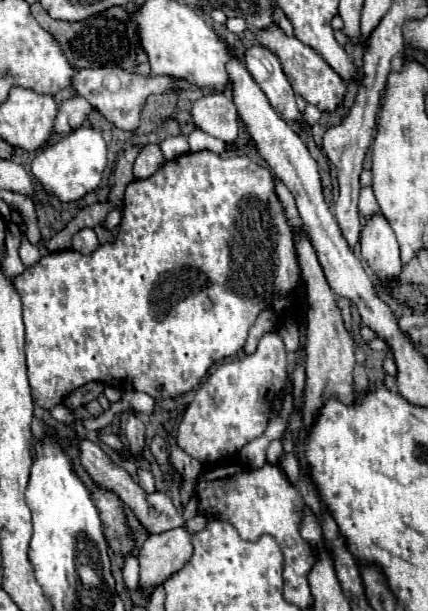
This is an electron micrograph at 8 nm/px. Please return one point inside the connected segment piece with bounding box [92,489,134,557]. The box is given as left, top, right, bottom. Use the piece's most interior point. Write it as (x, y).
(108, 504)

